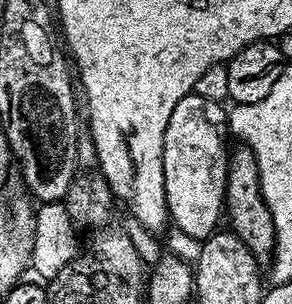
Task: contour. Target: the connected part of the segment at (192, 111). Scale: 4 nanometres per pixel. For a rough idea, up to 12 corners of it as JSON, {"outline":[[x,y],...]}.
{"outline":[[174,106],[162,162],[168,215],[195,242],[217,231],[226,112]]}

